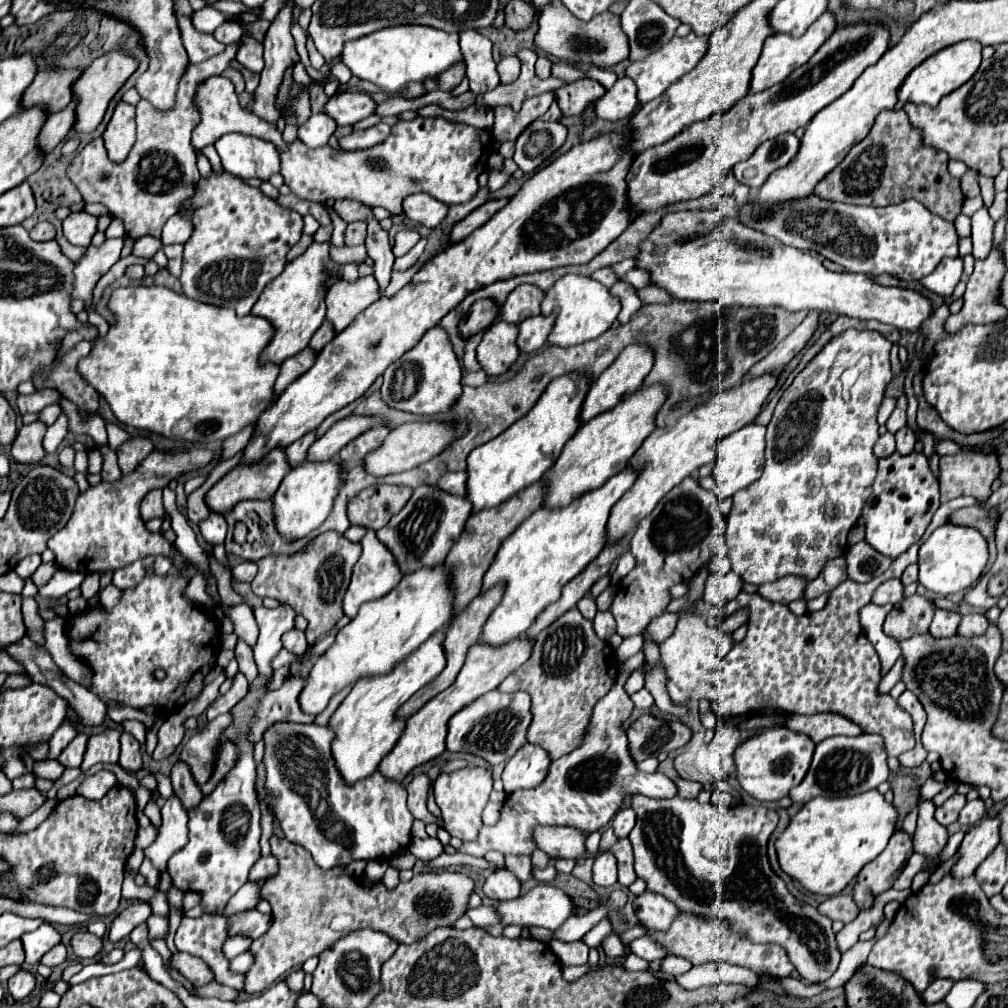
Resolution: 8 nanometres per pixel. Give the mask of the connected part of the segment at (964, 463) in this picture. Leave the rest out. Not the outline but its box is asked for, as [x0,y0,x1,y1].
[939,453,999,503]

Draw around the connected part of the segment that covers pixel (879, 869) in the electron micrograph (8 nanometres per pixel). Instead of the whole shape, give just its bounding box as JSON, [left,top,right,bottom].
[853,829,911,909]

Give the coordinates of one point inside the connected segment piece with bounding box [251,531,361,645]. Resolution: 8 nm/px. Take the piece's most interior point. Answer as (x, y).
(314, 582)

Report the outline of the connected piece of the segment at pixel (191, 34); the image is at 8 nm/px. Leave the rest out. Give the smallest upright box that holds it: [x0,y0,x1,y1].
[175,13,225,63]

